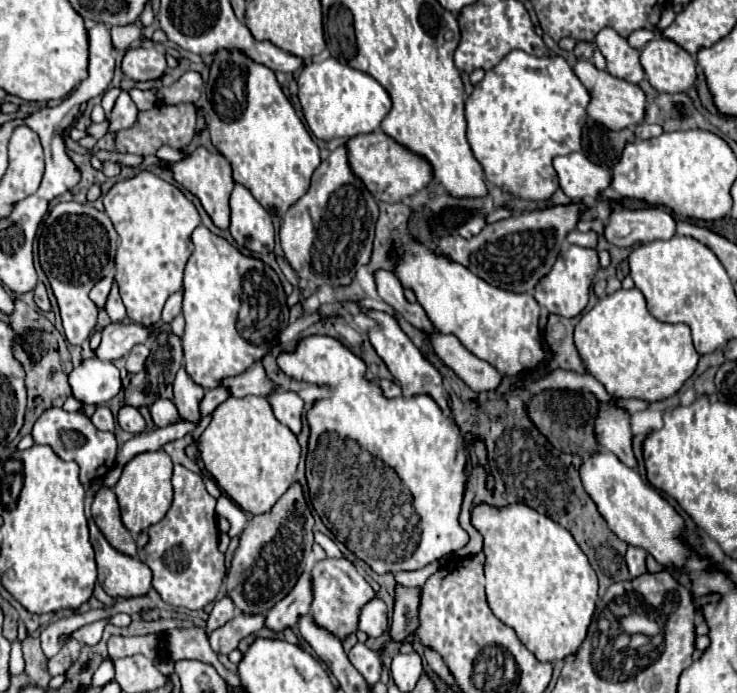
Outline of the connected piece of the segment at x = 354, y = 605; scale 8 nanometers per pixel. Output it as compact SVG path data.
M345 557L317 561L311 569L311 587L313 587L313 601L311 601L313 623L321 629L327 629L341 641L357 631L359 613L363 605L375 597L371 585L357 573L353 563L347 561Z

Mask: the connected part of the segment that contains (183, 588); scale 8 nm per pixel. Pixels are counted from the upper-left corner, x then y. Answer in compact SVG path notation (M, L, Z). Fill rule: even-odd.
M175 465L173 469L173 489L175 497L171 509L159 523L149 527L149 543L139 549L137 557L153 571L153 587L165 603L199 611L215 601L227 571L225 555L217 549L217 501L207 493L203 477L183 465Z

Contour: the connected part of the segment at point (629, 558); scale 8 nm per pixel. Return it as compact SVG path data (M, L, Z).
M633 545L627 547L625 561L627 561L629 573L631 573L633 579L645 573L645 557L647 557L647 551L645 551L645 549L641 549L641 547L633 547Z

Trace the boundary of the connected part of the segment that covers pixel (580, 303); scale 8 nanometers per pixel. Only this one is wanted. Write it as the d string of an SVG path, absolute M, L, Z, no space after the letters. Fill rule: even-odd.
M571 245L567 257L557 257L557 263L553 265L551 273L547 277L543 277L537 285L537 289L535 289L537 303L541 307L545 307L549 313L557 313L561 317L579 315L589 301L591 281L601 267L599 257L597 257L599 249L601 249L601 245L597 249L585 249L585 247L579 247L579 245Z

